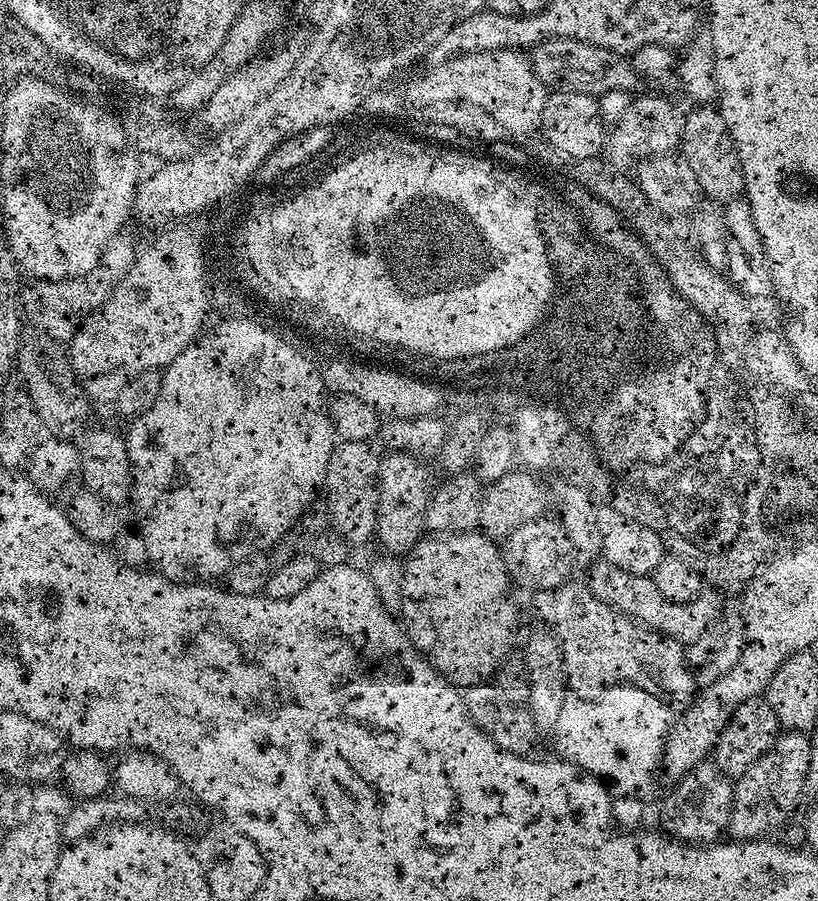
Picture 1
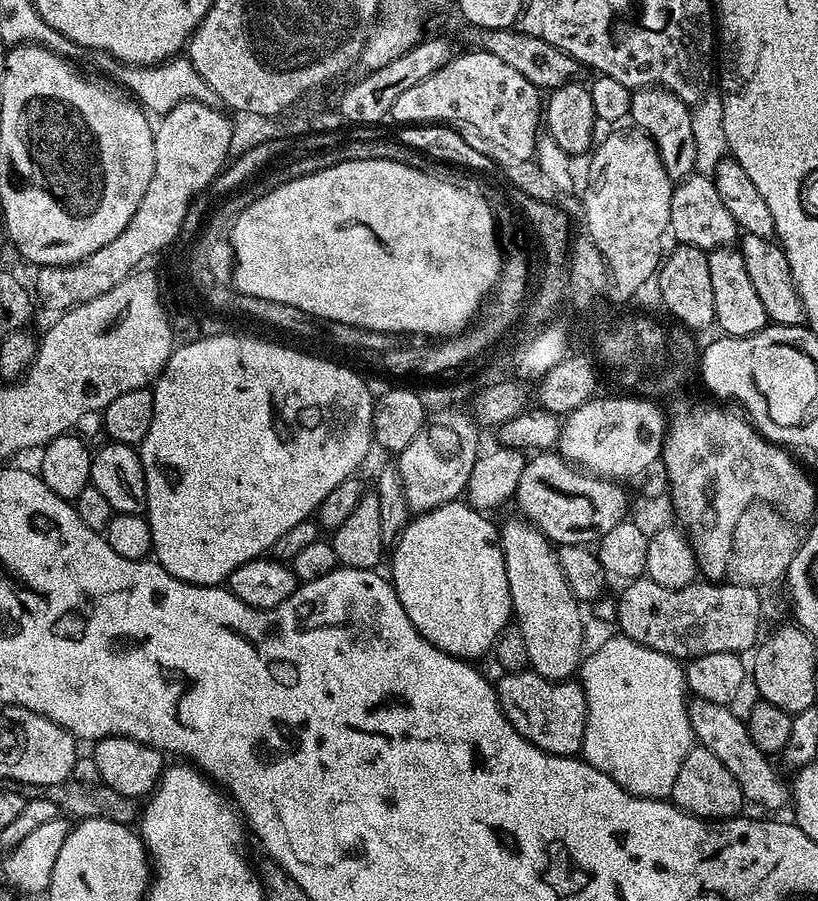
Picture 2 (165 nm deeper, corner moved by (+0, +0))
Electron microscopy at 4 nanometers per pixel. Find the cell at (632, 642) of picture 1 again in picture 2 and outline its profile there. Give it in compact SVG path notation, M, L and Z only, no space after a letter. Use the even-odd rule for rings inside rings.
M693 699L688 706L688 717L692 727L695 743L701 748L710 750L714 758L722 761L722 766L734 774L738 786L742 790L745 801L749 805L757 804L765 808L765 813L776 814L779 808L789 807L790 788L784 785L782 777L776 773L776 768L771 764L769 753L758 750L748 733L747 723L740 720L732 713L733 709L727 704L715 704L705 700Z

